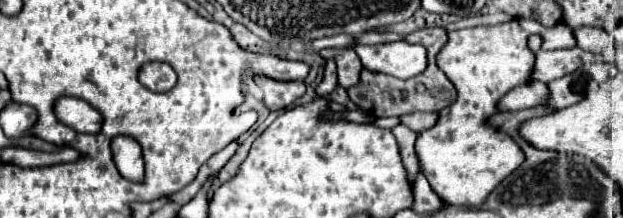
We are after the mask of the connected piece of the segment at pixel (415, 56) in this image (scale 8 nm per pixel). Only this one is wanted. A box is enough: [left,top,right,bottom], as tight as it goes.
[356,41,426,79]

